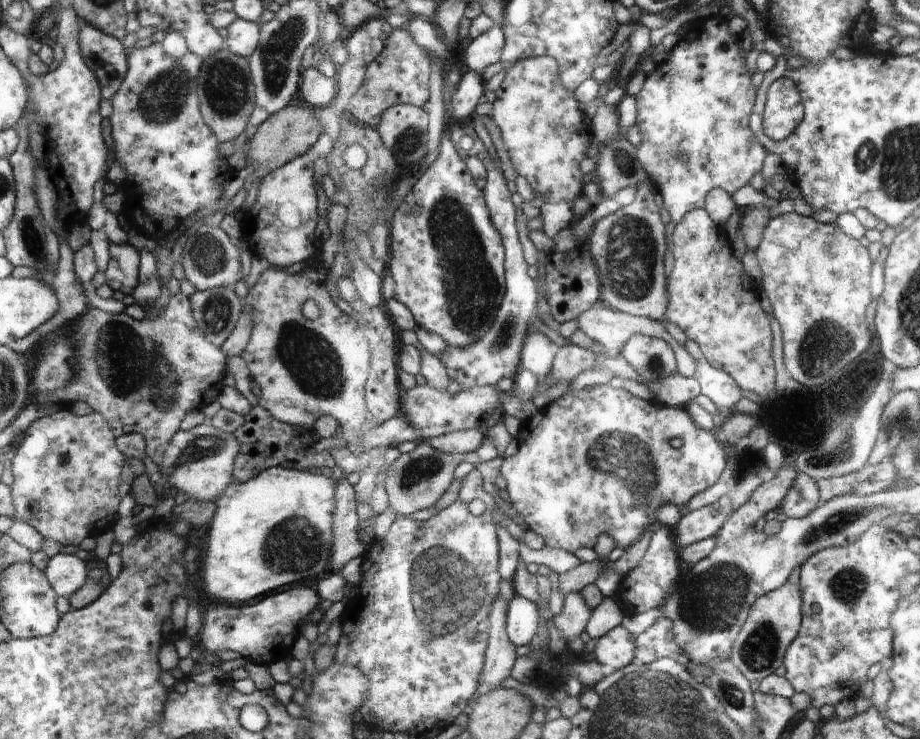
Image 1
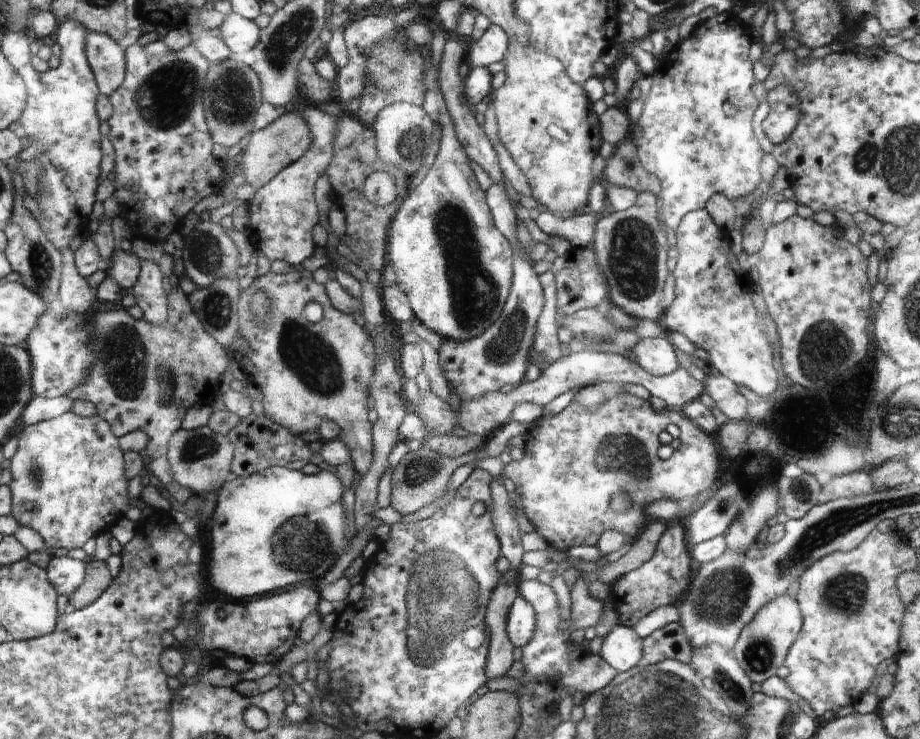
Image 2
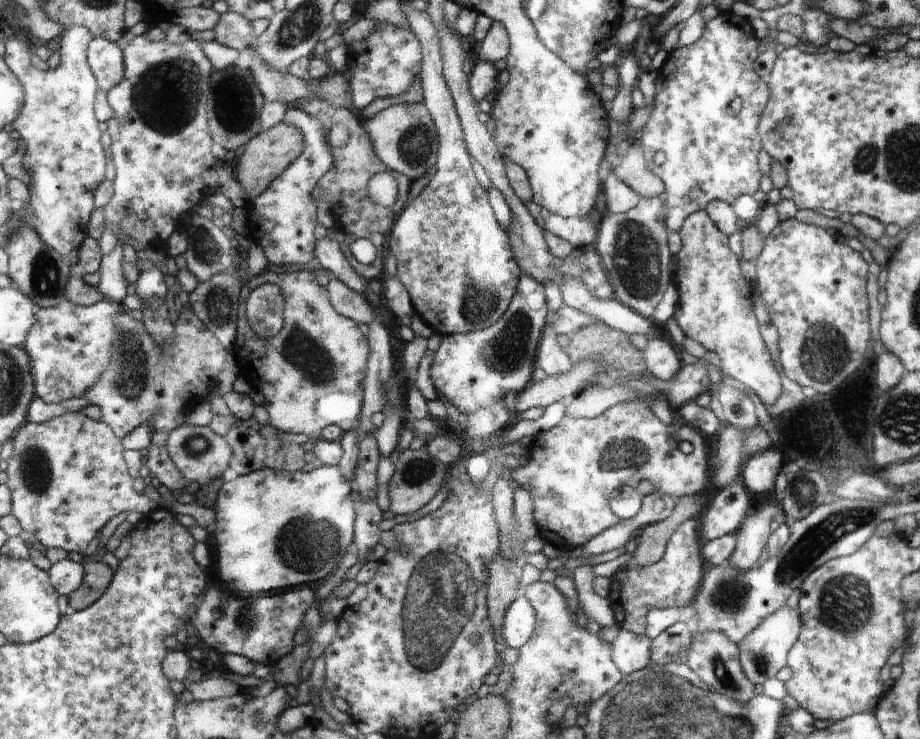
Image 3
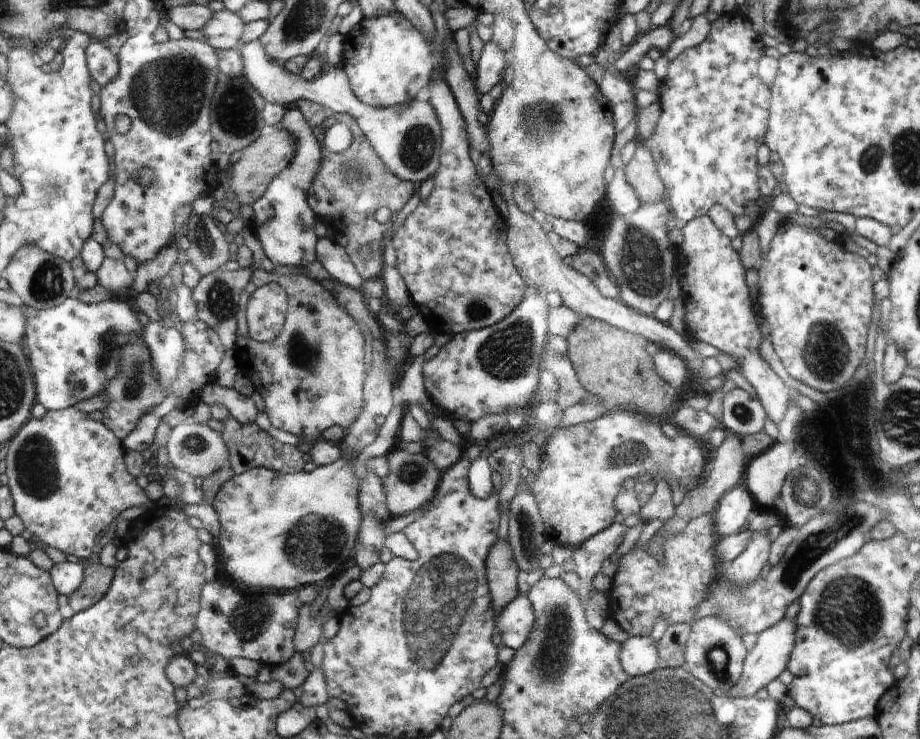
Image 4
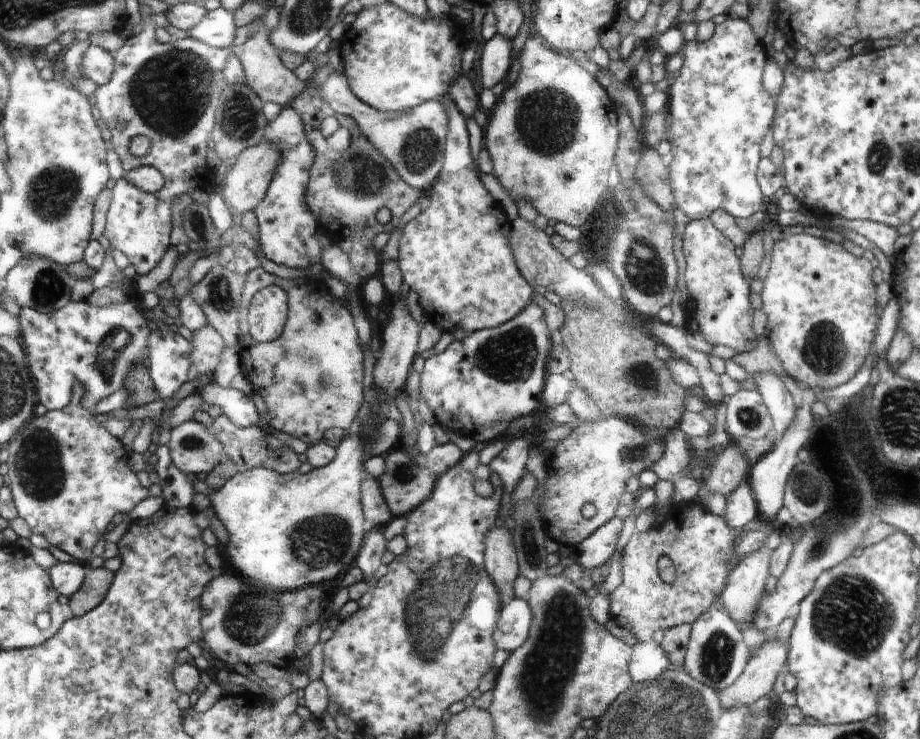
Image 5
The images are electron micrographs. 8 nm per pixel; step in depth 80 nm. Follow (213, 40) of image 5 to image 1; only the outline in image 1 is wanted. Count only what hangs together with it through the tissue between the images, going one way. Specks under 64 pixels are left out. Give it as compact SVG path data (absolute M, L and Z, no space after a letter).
M236 17L226 27L227 49L242 57L250 56L259 43L257 23Z

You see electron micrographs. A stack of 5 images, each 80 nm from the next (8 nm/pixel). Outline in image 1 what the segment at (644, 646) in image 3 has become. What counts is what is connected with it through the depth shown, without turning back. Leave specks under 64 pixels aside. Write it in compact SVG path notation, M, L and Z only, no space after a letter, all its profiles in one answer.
M618 625L598 639L595 647L595 660L611 671L623 669L634 658L635 636L622 625Z

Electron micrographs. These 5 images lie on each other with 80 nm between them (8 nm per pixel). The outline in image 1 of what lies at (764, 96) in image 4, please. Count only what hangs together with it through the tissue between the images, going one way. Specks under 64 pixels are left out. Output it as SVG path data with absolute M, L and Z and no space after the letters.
M716 14L715 16L709 16L707 18L702 18L699 20L695 20L690 28L682 35L680 40L673 46L673 48L667 53L666 60L663 60L660 64L656 64L656 68L648 74L647 79L644 81L643 89L638 92L638 94L634 97L636 99L637 104L637 122L642 142L640 146L637 148L636 156L637 159L641 162L641 165L643 166L643 169L646 171L646 174L648 174L650 180L652 180L654 186L656 189L659 190L660 196L663 198L663 206L666 210L668 210L668 214L670 214L670 220L671 222L674 222L674 224L678 224L680 221L684 220L686 216L690 212L692 212L694 209L702 209L705 205L705 198L708 196L710 192L714 189L722 189L725 190L729 195L734 194L736 190L740 190L742 186L746 186L746 184L749 184L751 181L751 178L756 174L761 172L761 168L763 167L764 162L764 156L768 156L768 151L761 145L760 137L757 134L754 134L754 130L751 127L751 119L752 119L752 106L755 106L754 104L754 96L757 96L756 94L756 88L752 86L752 82L750 82L750 74L748 74L748 70L746 70L746 62L744 62L744 54L742 54L742 50L740 50L740 46L738 46L738 42L736 42L736 37L740 39L740 36L738 34L730 34L730 30L728 30L728 24L726 24L726 21L724 20L724 17L726 16L718 16Z

